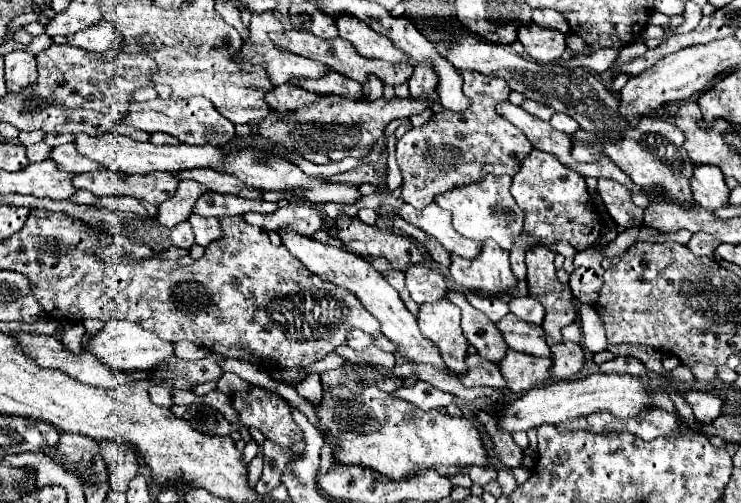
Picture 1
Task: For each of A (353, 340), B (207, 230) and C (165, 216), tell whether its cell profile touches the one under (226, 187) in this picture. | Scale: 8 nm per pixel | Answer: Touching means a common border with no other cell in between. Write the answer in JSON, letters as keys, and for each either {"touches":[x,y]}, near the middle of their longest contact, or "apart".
{"A":"apart","B":"apart","C":{"touches":[196,181]}}

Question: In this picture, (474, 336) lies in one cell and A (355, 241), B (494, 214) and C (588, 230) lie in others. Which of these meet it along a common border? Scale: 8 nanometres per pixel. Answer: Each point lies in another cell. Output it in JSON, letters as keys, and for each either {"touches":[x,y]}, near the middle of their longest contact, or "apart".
{"A":"apart","B":"apart","C":"apart"}

